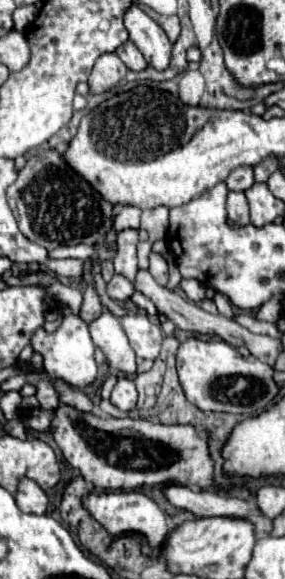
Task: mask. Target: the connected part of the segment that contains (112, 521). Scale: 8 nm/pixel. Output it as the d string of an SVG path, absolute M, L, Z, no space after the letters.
M114 491L114 493L90 493L84 497L84 507L92 513L92 517L102 523L112 535L122 535L122 533L142 533L148 539L148 545L152 551L160 551L166 543L166 535L172 531L168 525L166 513L152 501L148 495L140 491Z

